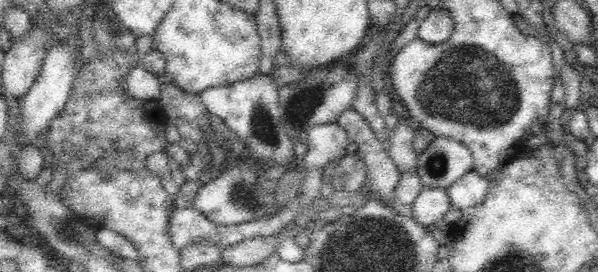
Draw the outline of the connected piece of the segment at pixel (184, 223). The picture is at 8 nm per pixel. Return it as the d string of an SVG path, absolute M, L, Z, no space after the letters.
M194 207L172 208L169 219L170 238L177 249L183 248L190 242L216 240L216 225Z

